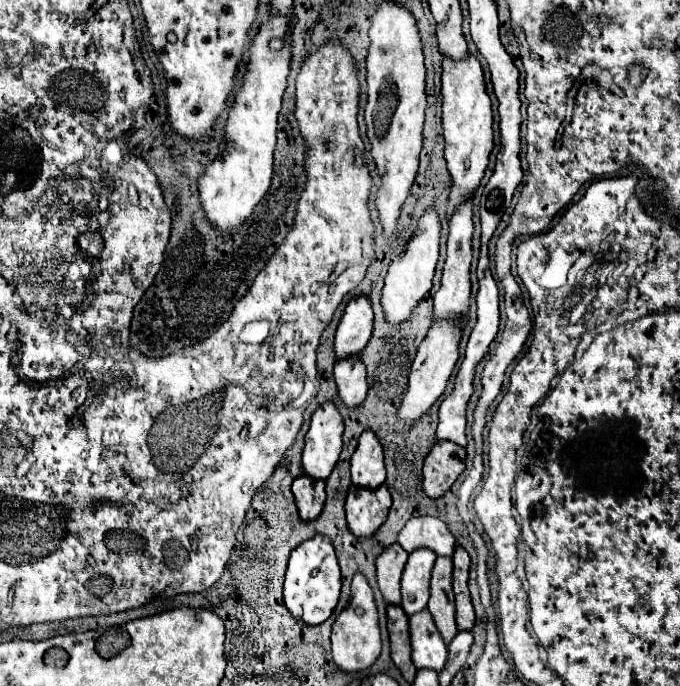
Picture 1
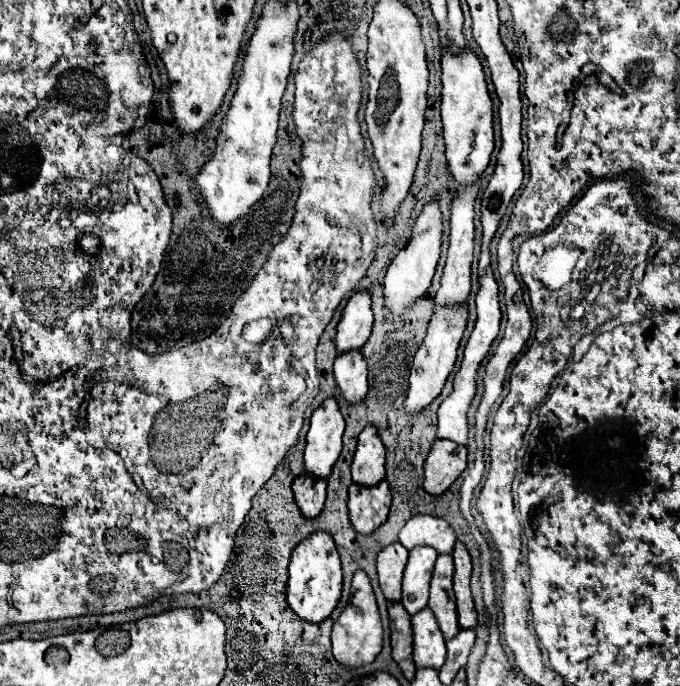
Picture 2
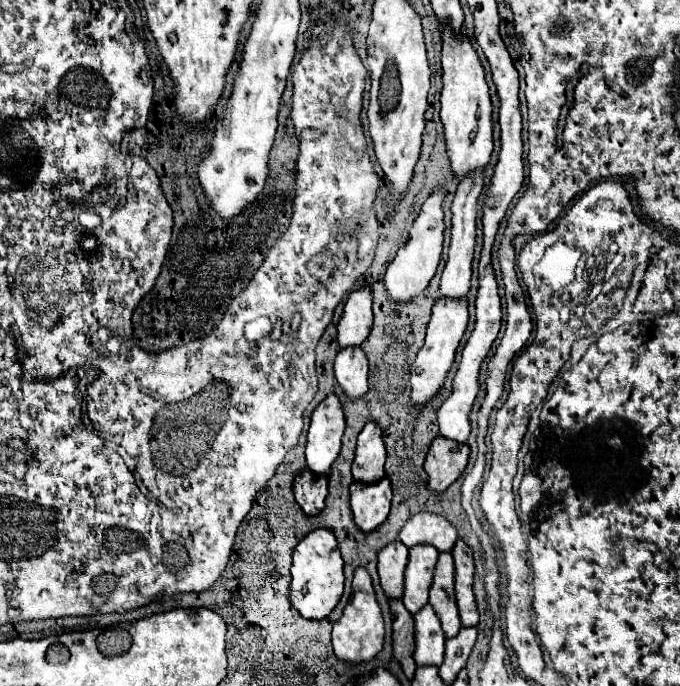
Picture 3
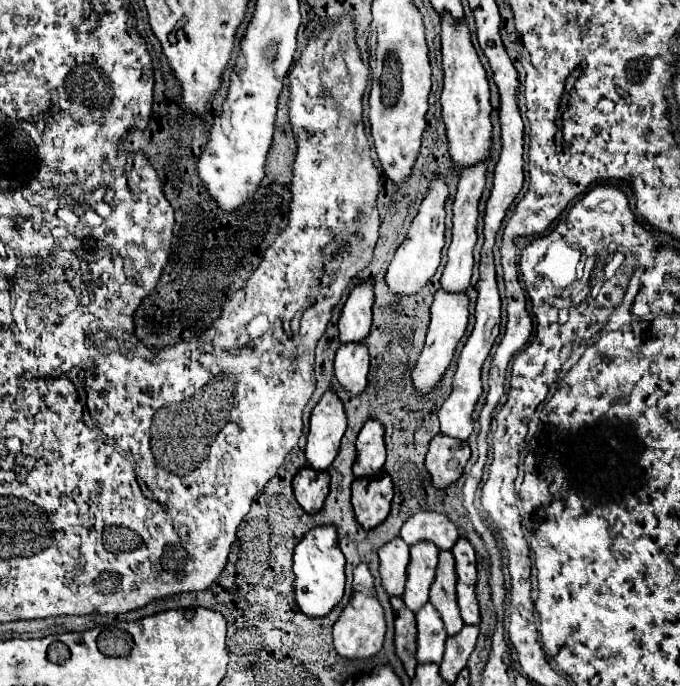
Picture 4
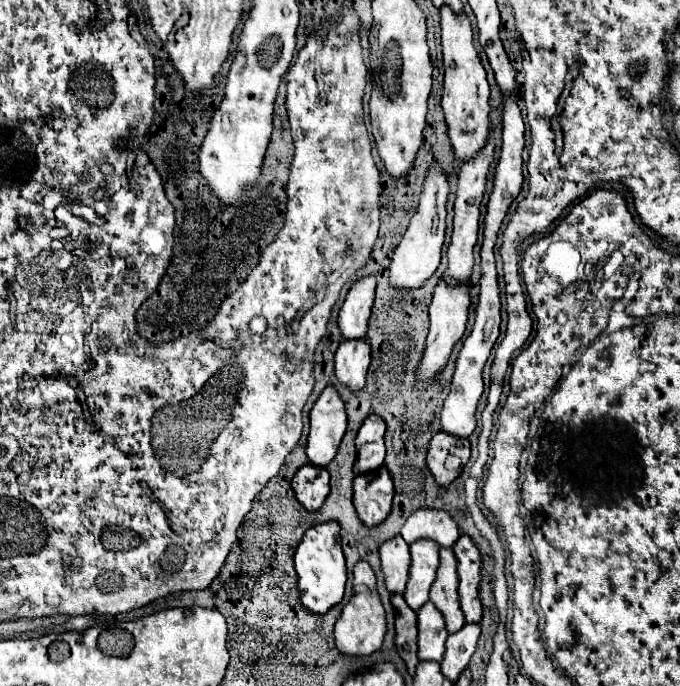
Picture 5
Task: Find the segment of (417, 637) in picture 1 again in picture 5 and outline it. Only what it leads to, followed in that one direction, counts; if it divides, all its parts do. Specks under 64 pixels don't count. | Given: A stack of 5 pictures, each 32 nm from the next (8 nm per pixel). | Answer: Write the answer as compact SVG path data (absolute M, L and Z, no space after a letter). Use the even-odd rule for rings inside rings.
M432 602L418 610L418 658L440 662L444 656L444 642L448 638L444 618Z

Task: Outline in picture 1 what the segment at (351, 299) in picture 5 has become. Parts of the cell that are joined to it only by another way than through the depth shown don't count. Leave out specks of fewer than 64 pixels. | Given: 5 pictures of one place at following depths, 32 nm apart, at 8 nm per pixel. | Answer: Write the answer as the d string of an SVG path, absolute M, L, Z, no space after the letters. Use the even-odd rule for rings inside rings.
M360 296L348 302L334 338L334 352L338 360L362 354L372 336L372 320L374 314L368 298Z

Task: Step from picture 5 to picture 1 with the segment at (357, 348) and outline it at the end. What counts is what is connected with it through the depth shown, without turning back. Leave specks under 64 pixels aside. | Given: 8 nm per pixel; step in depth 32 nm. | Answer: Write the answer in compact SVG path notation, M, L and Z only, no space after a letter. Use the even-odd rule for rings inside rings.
M338 360L334 366L338 396L346 408L362 406L366 400L366 368L358 360Z

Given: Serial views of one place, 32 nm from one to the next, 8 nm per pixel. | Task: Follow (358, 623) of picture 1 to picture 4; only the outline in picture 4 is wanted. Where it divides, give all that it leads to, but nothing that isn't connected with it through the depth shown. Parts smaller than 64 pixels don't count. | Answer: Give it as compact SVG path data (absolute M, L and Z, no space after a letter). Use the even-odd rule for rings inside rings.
M358 564L354 570L354 588L370 588L370 590L356 590L348 606L342 610L342 616L334 624L334 648L342 658L350 660L364 660L372 658L376 652L382 650L384 634L386 634L386 622L384 622L384 610L376 598L374 590L374 578L366 564Z

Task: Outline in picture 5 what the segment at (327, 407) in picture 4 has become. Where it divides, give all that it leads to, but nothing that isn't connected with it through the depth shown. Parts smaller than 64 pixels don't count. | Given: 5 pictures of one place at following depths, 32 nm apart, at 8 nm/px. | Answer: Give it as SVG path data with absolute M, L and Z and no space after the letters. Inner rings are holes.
M328 386L310 410L310 434L306 456L312 466L326 468L338 452L338 444L346 432L344 402L338 392Z

